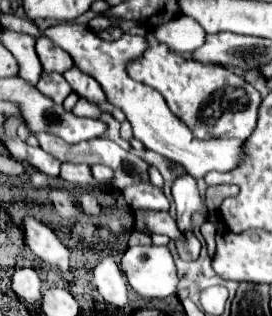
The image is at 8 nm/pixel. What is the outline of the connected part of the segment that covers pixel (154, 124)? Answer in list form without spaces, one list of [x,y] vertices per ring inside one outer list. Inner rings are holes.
[[[75,22],[55,24],[45,30],[45,36],[53,44],[57,44],[65,52],[69,52],[69,56],[73,58],[75,66],[81,72],[89,74],[91,78],[95,78],[101,84],[107,98],[113,100],[113,104],[125,112],[135,138],[139,142],[143,142],[145,148],[183,164],[183,168],[193,178],[203,178],[211,170],[229,172],[231,168],[239,166],[241,156],[243,156],[241,140],[199,140],[199,138],[195,138],[193,132],[167,108],[167,102],[155,88],[139,84],[127,76],[127,70],[125,70],[127,60],[139,56],[139,52],[143,52],[143,48],[147,48],[147,44],[141,36],[125,34],[117,42],[101,42],[95,36],[95,32],[91,32],[87,26],[81,26]]]

